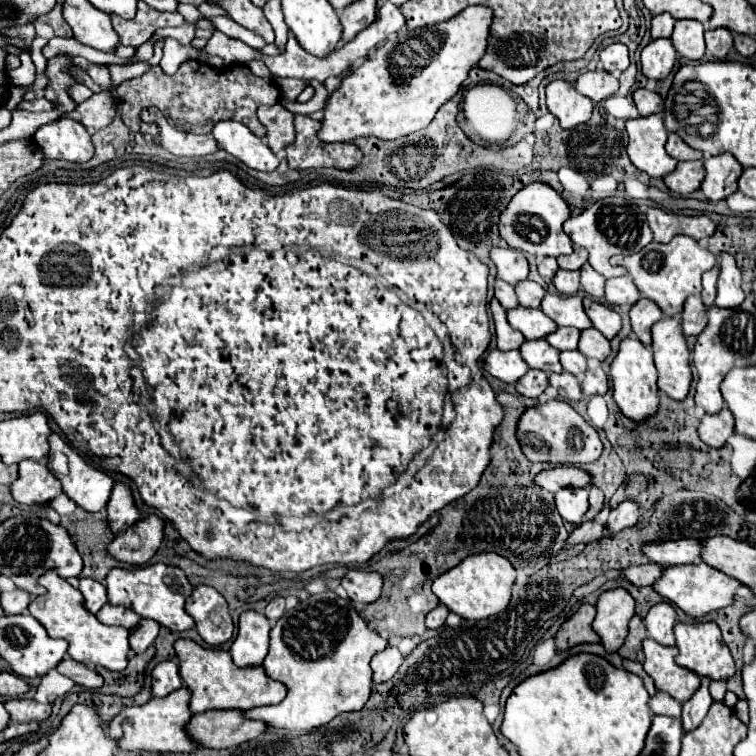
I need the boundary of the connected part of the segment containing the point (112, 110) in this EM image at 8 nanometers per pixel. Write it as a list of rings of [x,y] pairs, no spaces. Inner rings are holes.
[[[99,93],[89,97],[85,103],[77,105],[77,111],[83,115],[81,123],[85,125],[85,129],[99,131],[113,121],[117,113],[117,105],[109,93]]]

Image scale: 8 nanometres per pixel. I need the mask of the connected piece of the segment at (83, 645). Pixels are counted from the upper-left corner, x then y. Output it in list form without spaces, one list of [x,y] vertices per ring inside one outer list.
[[[49,571],[39,577],[39,583],[47,589],[45,595],[35,597],[29,603],[29,613],[45,627],[49,637],[65,639],[69,643],[69,657],[85,665],[101,665],[109,671],[123,671],[127,667],[129,631],[121,627],[107,627],[97,621],[93,613],[85,609],[81,591],[71,587],[57,571]]]

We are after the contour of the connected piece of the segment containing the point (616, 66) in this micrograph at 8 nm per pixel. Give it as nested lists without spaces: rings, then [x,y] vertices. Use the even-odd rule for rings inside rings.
[[[621,43],[607,45],[599,53],[599,59],[601,59],[601,65],[607,73],[621,73],[629,67],[629,53],[627,53],[625,45],[621,45]]]

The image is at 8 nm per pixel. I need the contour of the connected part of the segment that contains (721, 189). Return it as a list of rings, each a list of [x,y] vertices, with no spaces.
[[[723,153],[707,159],[705,171],[707,175],[701,183],[701,191],[709,201],[721,201],[737,191],[737,179],[741,177],[743,167],[733,155]]]

